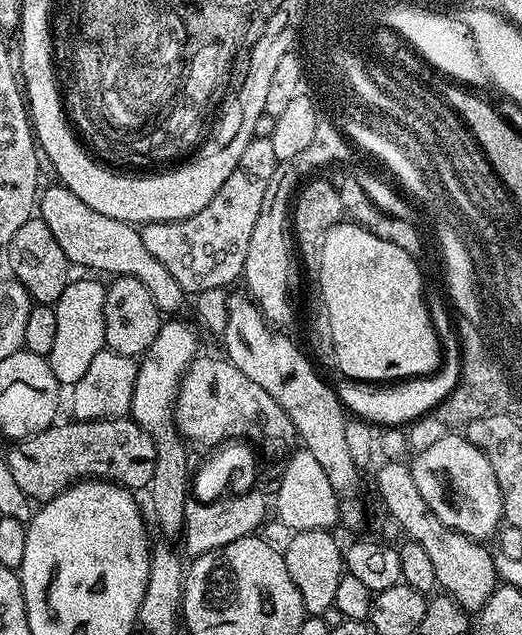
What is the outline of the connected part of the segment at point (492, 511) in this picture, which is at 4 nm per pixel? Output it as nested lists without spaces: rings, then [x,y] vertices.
[[[446,433],[442,439],[435,441],[428,449],[416,452],[409,463],[409,472],[413,474],[415,489],[427,501],[427,505],[443,521],[445,527],[452,531],[463,533],[468,539],[489,541],[498,534],[503,523],[503,501],[499,493],[499,481],[495,481],[495,469],[491,469],[491,461],[470,439],[466,439],[461,433]]]

